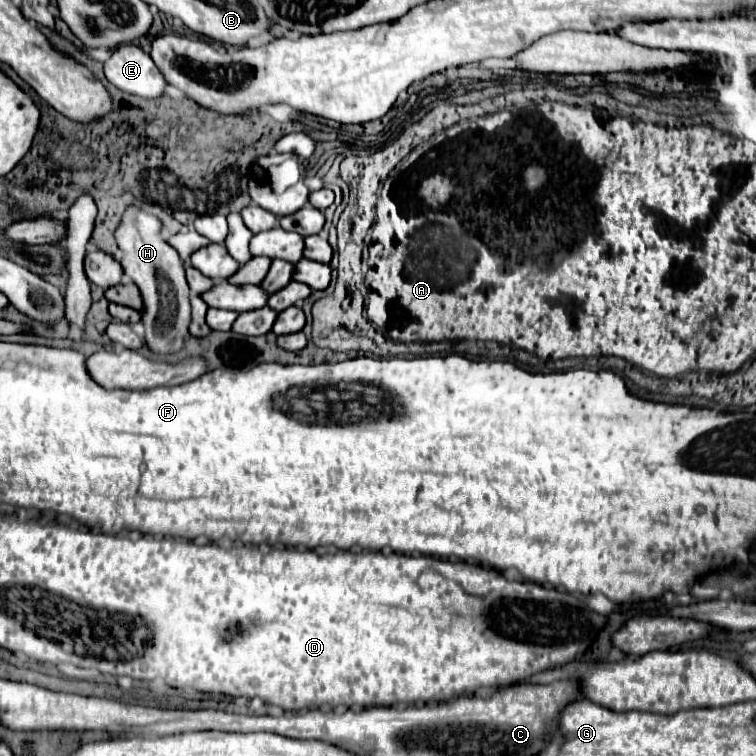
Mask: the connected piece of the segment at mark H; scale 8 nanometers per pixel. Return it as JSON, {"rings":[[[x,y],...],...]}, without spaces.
{"rings":[[[128,205],[122,211],[122,219],[114,231],[114,237],[116,237],[120,251],[124,253],[120,261],[124,273],[142,291],[142,299],[144,299],[142,323],[144,323],[144,337],[146,337],[148,347],[154,353],[172,353],[182,347],[182,339],[184,335],[188,335],[190,289],[184,277],[182,259],[178,251],[174,251],[174,247],[170,247],[170,243],[162,237],[162,229],[164,225],[156,215],[136,205]]]}

